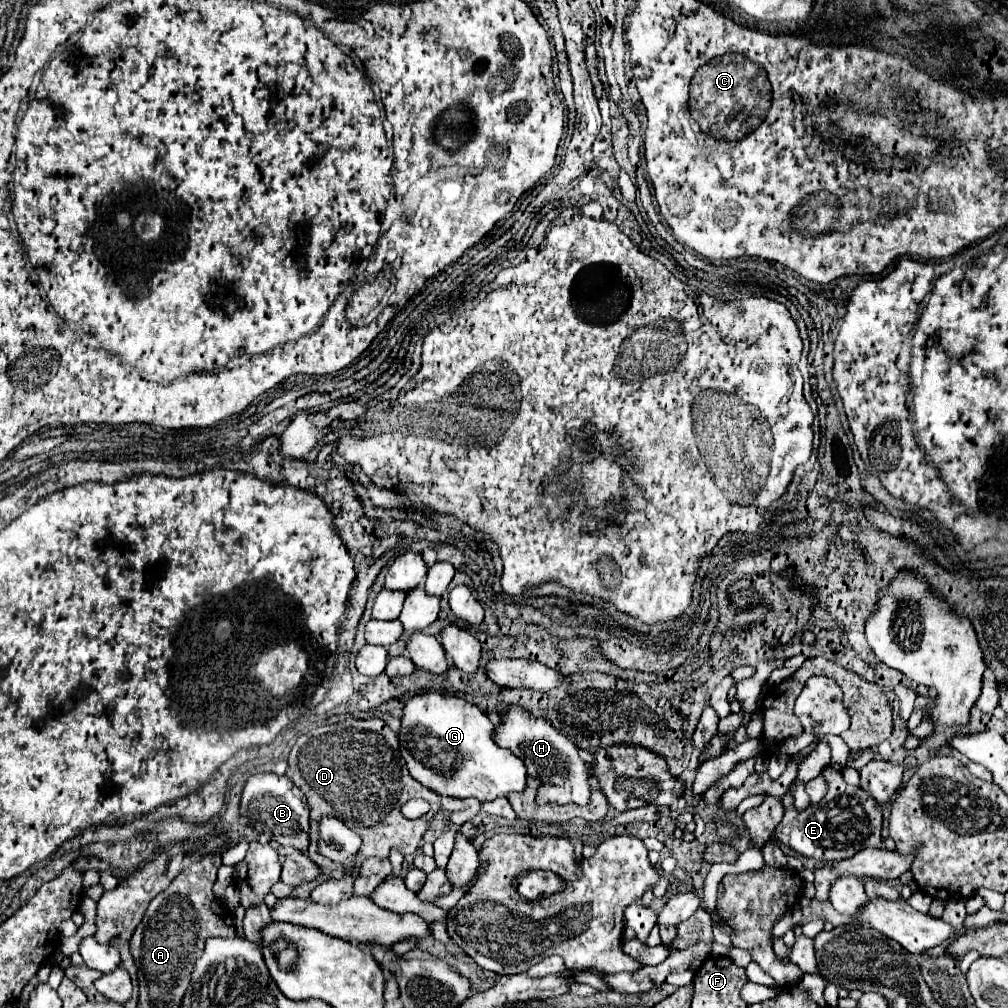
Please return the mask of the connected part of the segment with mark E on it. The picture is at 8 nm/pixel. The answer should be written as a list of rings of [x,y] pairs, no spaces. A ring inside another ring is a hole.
[[[825,768],[823,778],[829,784],[827,794],[821,802],[807,806],[805,810],[797,810],[793,804],[793,796],[787,792],[781,802],[785,808],[785,816],[781,824],[775,828],[773,838],[781,844],[797,852],[799,856],[815,858],[819,862],[839,862],[851,858],[855,852],[863,848],[881,848],[881,810],[875,804],[873,796],[867,796],[857,786],[849,786],[841,772],[835,768]]]

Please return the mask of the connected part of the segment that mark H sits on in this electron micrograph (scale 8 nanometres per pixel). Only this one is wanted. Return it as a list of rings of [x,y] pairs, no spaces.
[[[509,704],[509,708],[499,714],[499,724],[495,726],[495,742],[501,748],[515,752],[515,756],[523,760],[527,772],[543,780],[543,786],[537,794],[539,804],[575,802],[579,806],[585,806],[589,802],[589,766],[579,758],[575,744],[571,744],[567,736],[555,732],[555,728],[541,716],[533,716],[531,712]]]

